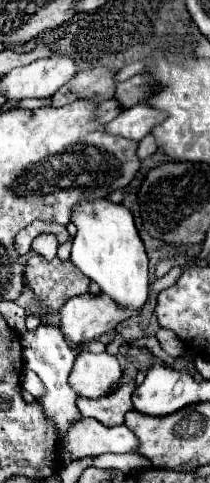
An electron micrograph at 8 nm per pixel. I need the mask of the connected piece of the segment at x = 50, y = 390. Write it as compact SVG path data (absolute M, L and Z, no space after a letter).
M41 324L37 330L25 332L25 336L21 338L21 346L23 346L25 366L31 368L41 378L41 382L45 384L45 396L39 400L39 404L45 408L45 414L55 422L59 436L63 440L67 426L81 416L77 410L77 404L75 404L77 394L73 392L73 388L67 382L77 354L69 346L65 336L61 336L61 330L57 326L51 326L51 324Z

